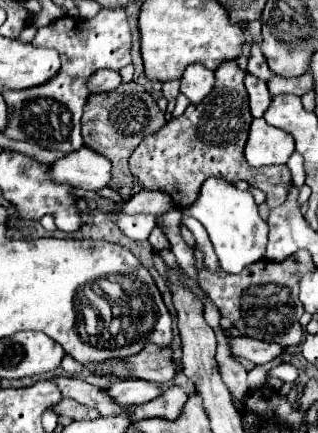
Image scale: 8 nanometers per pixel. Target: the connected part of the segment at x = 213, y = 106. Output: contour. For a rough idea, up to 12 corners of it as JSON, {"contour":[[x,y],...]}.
{"contour":[[235,61],[129,157],[141,189],[175,209],[207,177],[247,181],[269,207],[287,199],[291,171],[243,157],[253,121]]}

